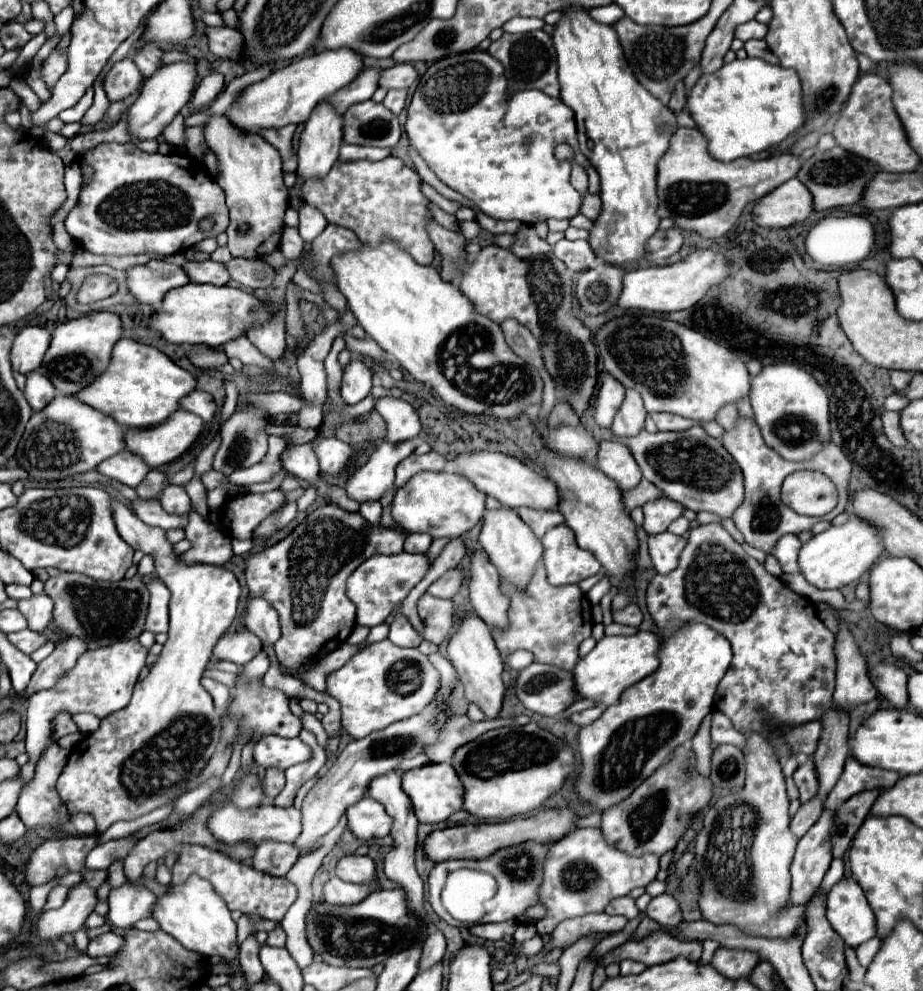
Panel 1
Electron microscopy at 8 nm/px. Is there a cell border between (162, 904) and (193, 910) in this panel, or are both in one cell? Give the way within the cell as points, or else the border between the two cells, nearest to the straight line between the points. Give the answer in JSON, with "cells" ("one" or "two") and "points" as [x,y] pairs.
{"cells":"one","points":[[177,903]]}

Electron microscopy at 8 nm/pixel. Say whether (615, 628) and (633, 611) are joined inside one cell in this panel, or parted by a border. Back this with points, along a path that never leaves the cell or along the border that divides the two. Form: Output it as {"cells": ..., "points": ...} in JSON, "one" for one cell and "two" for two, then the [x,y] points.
{"cells":"two","points":[[614,622],[622,623],[623,625],[635,626],[639,628]]}

